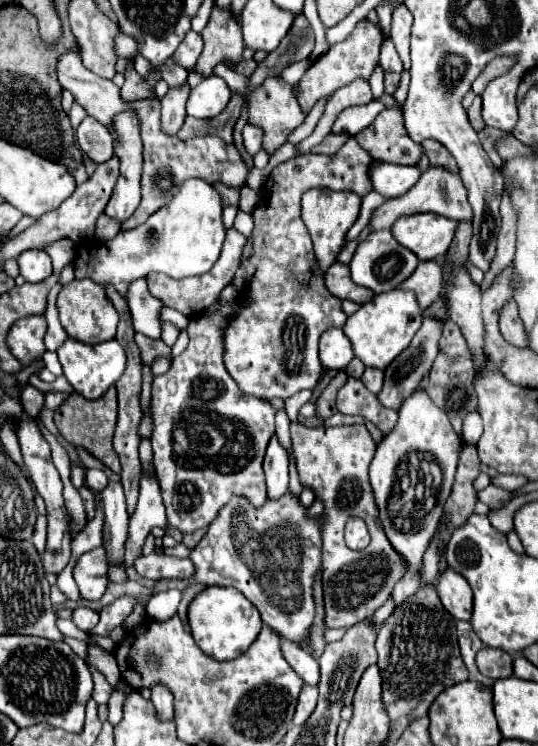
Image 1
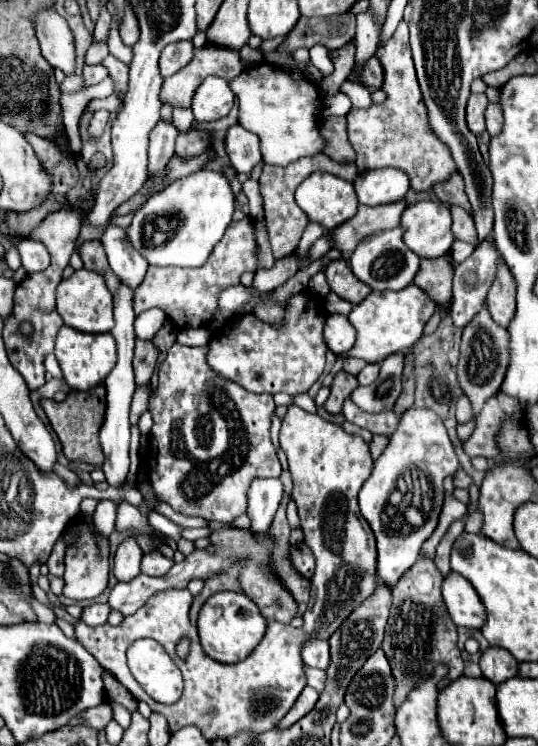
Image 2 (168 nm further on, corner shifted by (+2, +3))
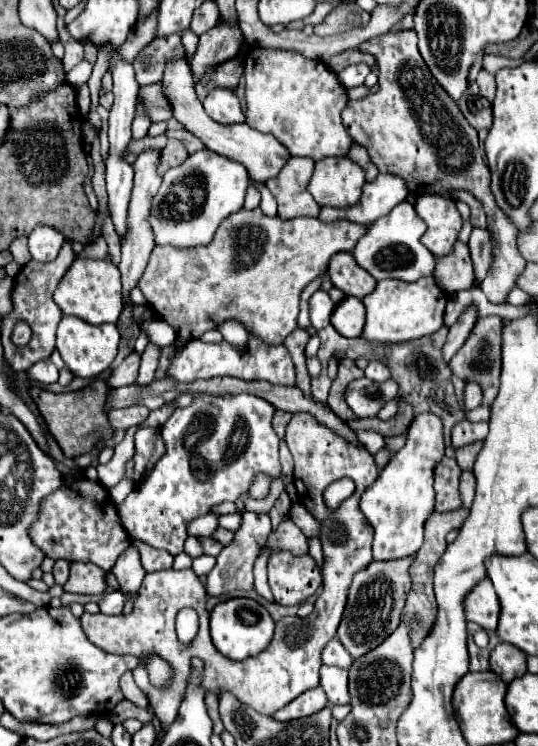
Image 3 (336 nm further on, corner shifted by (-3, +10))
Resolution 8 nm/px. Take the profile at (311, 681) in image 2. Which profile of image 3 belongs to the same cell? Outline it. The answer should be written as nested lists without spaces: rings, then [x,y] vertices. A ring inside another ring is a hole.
[[[336,666],[320,668],[320,686],[324,688],[330,704],[350,704],[348,696],[348,670]]]

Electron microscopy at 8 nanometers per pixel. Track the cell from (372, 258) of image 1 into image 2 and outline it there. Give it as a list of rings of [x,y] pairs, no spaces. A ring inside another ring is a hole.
[[[401,227],[389,229],[389,231],[379,231],[373,233],[369,237],[365,237],[357,249],[351,253],[351,261],[349,267],[353,271],[353,275],[357,275],[365,285],[369,285],[375,291],[385,291],[385,289],[403,289],[405,285],[409,285],[419,269],[419,257],[407,249],[407,245],[401,241]]]

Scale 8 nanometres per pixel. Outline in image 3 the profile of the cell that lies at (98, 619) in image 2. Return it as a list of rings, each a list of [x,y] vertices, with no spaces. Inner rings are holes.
[[[114,590],[114,592],[106,592],[100,600],[100,612],[102,614],[122,614],[122,608],[124,608],[124,594],[120,590]]]

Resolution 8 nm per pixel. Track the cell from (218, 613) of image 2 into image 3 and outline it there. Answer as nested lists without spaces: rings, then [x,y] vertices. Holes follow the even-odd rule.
[[[232,598],[216,604],[216,608],[210,612],[210,632],[212,642],[220,654],[230,660],[246,660],[250,656],[258,656],[270,644],[274,634],[274,620],[270,618],[268,610],[256,600]]]

